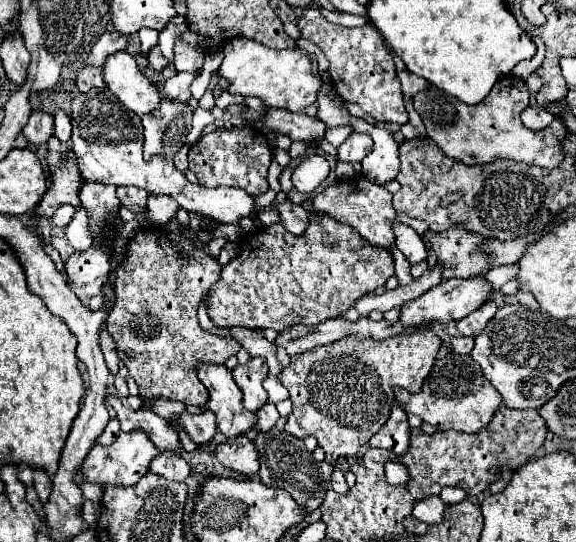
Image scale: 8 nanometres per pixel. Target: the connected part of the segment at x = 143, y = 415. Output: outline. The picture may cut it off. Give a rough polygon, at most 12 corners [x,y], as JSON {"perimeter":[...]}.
{"perimeter":[[113,394],[123,430],[143,430],[159,450],[177,452],[175,428],[151,410],[131,410]]}

